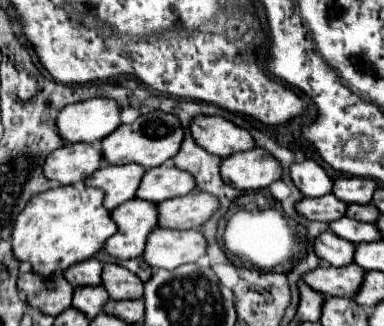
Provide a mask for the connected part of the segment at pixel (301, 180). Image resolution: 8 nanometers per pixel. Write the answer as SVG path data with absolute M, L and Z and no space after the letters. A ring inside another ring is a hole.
M306 158L304 162L292 162L290 178L306 198L316 198L332 192L332 180L324 172L324 168L310 158Z

